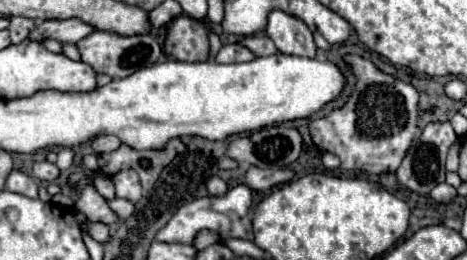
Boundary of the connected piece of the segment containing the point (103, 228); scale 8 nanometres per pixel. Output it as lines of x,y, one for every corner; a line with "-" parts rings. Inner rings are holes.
101,222
90,225
90,237
92,237
92,239
96,239
96,241
100,241
100,243
108,241
110,237
108,225

